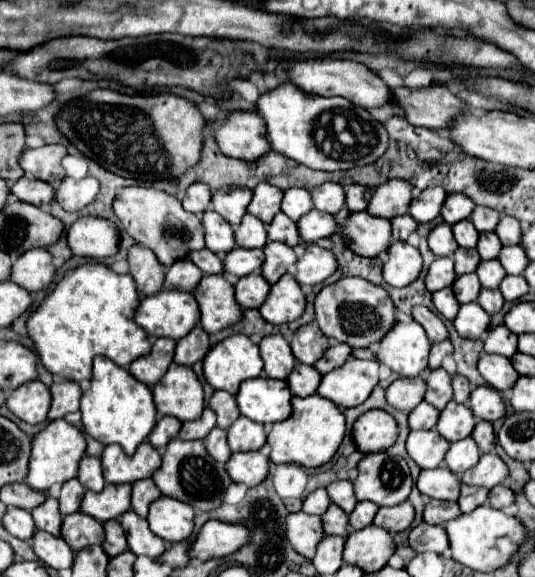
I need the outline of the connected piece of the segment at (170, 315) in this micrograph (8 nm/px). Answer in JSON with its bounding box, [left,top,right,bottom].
[136,291,200,337]

